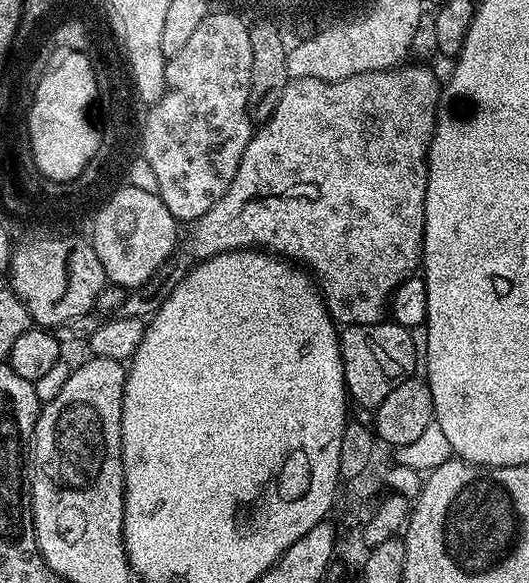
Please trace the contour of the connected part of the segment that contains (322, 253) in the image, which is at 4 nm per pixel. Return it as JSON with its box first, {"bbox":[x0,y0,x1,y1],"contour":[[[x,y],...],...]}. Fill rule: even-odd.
{"bbox":[120,63,440,327],"contour":[[[409,63],[399,64],[395,68],[376,70],[371,73],[352,75],[351,78],[340,79],[336,82],[324,82],[320,79],[314,78],[300,78],[298,80],[291,80],[287,85],[284,95],[280,95],[280,103],[276,103],[276,111],[272,111],[272,115],[267,121],[261,122],[253,130],[248,147],[244,151],[244,155],[240,159],[240,167],[236,171],[236,175],[232,179],[232,183],[228,183],[228,191],[224,191],[224,195],[217,201],[217,203],[208,210],[208,212],[200,218],[199,221],[193,222],[190,233],[190,238],[177,250],[176,256],[166,261],[159,269],[152,275],[152,279],[148,279],[148,283],[144,283],[139,289],[131,289],[126,294],[124,303],[122,304],[120,313],[124,317],[140,317],[143,319],[149,318],[151,315],[158,312],[159,307],[164,303],[164,299],[168,299],[168,295],[172,295],[172,291],[182,282],[182,278],[186,276],[188,270],[197,265],[199,261],[207,261],[210,257],[215,257],[217,253],[227,253],[233,249],[249,249],[257,247],[263,251],[269,251],[275,255],[281,255],[286,259],[293,259],[295,262],[301,263],[313,276],[316,278],[316,284],[322,294],[323,301],[326,302],[326,310],[330,312],[330,317],[339,326],[345,327],[347,325],[374,325],[377,321],[383,320],[387,316],[388,306],[390,304],[390,297],[396,291],[396,287],[400,287],[400,283],[404,283],[404,279],[415,276],[416,270],[419,268],[422,259],[422,240],[424,239],[424,227],[426,220],[424,219],[424,203],[426,202],[426,154],[430,152],[430,140],[434,134],[434,122],[438,120],[438,103],[440,100],[440,81],[434,78],[434,73],[430,69],[425,69],[425,64],[414,63],[418,65],[408,65]]]}

